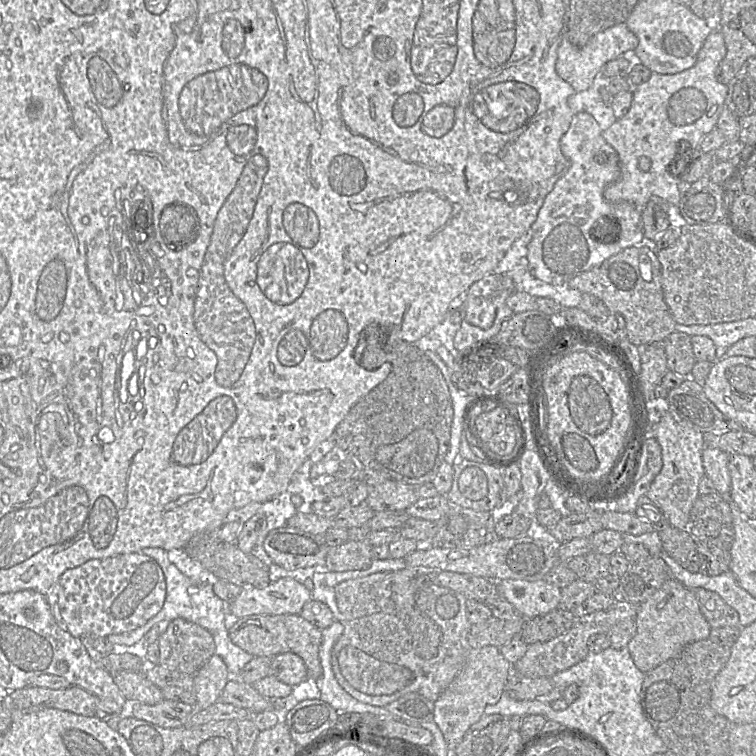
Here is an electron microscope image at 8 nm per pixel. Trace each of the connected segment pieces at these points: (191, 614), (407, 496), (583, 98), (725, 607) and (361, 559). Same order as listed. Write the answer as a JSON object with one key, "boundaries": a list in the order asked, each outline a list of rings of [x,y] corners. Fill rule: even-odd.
{"boundaries":[[[[148,547],[143,549],[141,553],[156,560],[162,568],[166,582],[166,597],[163,607],[144,625],[131,632],[109,635],[107,636],[108,641],[112,645],[132,646],[139,642],[143,636],[158,623],[171,622],[174,619],[182,618],[198,624],[212,635],[215,643],[215,654],[223,660],[230,676],[238,675],[254,656],[236,646],[229,638],[228,629],[225,625],[226,613],[228,614],[228,604],[217,597],[213,591],[214,581],[220,579],[212,577],[211,581],[208,583],[201,583],[190,579],[170,562],[169,552],[162,548]]],[[[394,480],[370,486],[365,503],[375,512],[405,511],[418,499],[416,487]]],[[[601,75],[594,78],[593,84],[585,91],[576,91],[568,98],[568,106],[574,112],[588,112],[604,131],[609,128],[616,120],[613,110],[608,103],[603,101],[600,90],[603,80]]],[[[704,588],[692,589],[699,603],[700,611],[711,629],[723,627],[739,628],[739,615],[719,594]]],[[[348,540],[330,548],[323,568],[334,572],[367,569],[373,560],[371,549],[372,546],[365,541]]]]}

